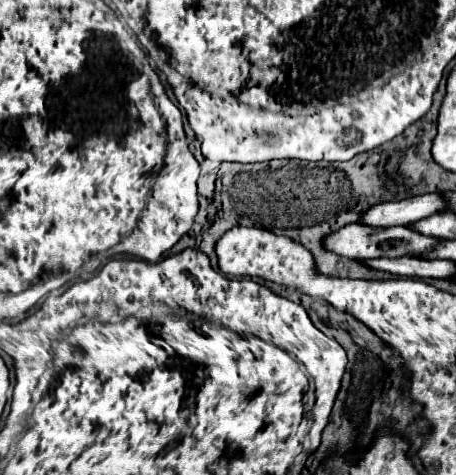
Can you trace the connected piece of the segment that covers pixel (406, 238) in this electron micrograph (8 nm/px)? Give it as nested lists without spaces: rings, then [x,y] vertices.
[[[347,224],[339,228],[335,234],[327,234],[323,238],[323,248],[331,250],[339,256],[353,258],[353,260],[365,260],[365,258],[397,258],[397,256],[413,256],[423,250],[431,250],[439,240],[431,236],[421,236],[413,232],[407,226],[393,226],[393,228],[371,228],[371,226],[359,226],[359,224]]]

